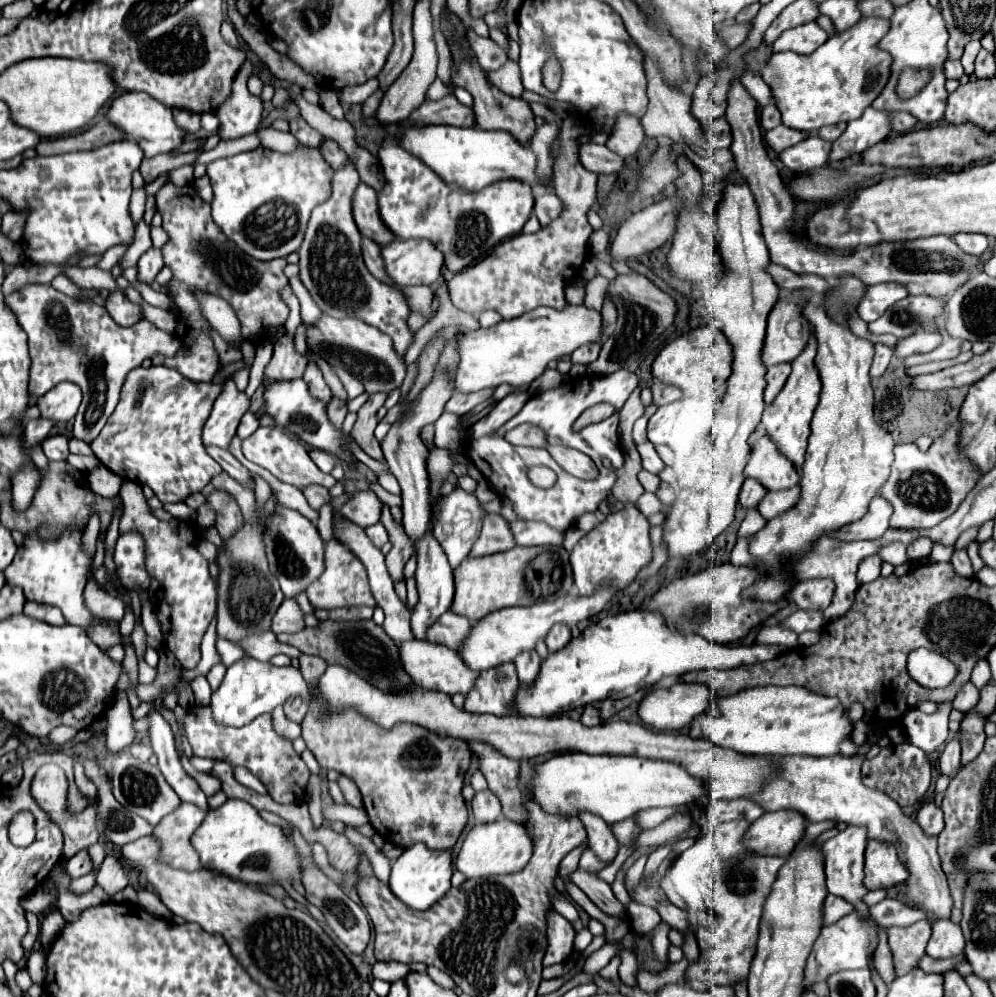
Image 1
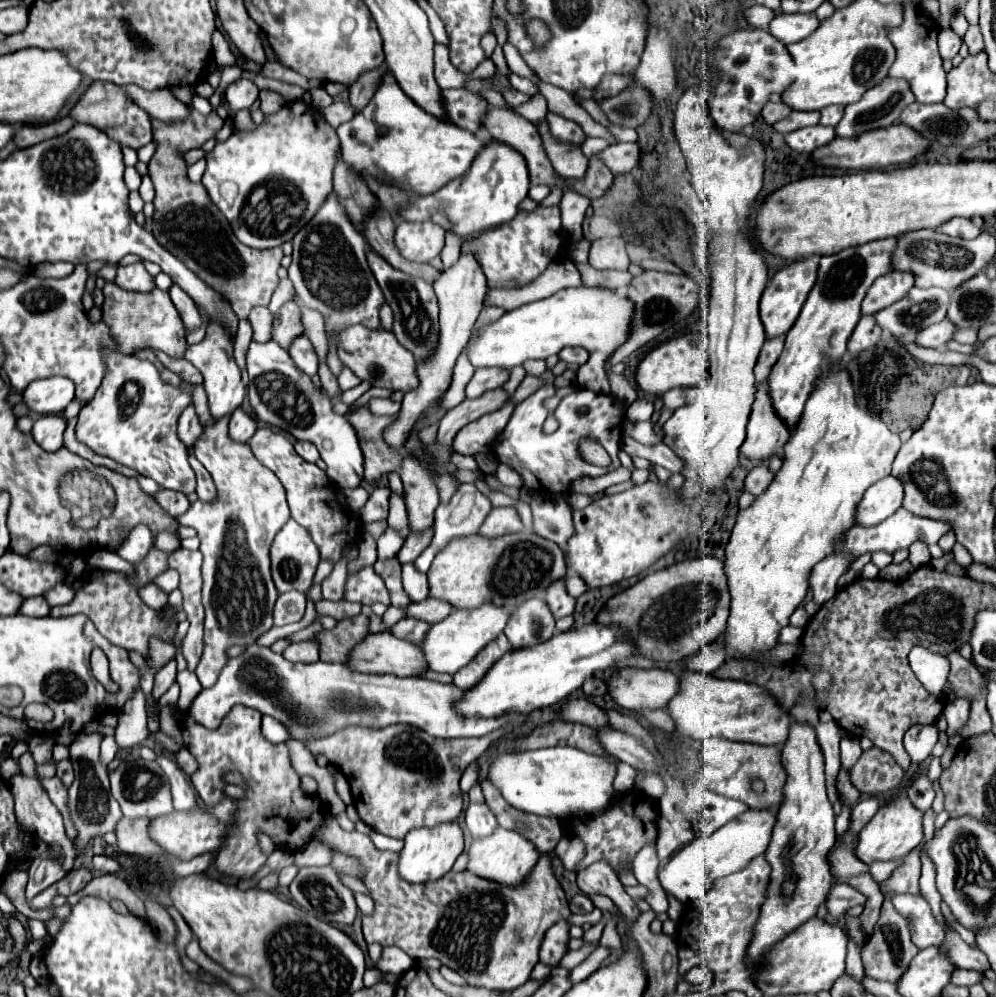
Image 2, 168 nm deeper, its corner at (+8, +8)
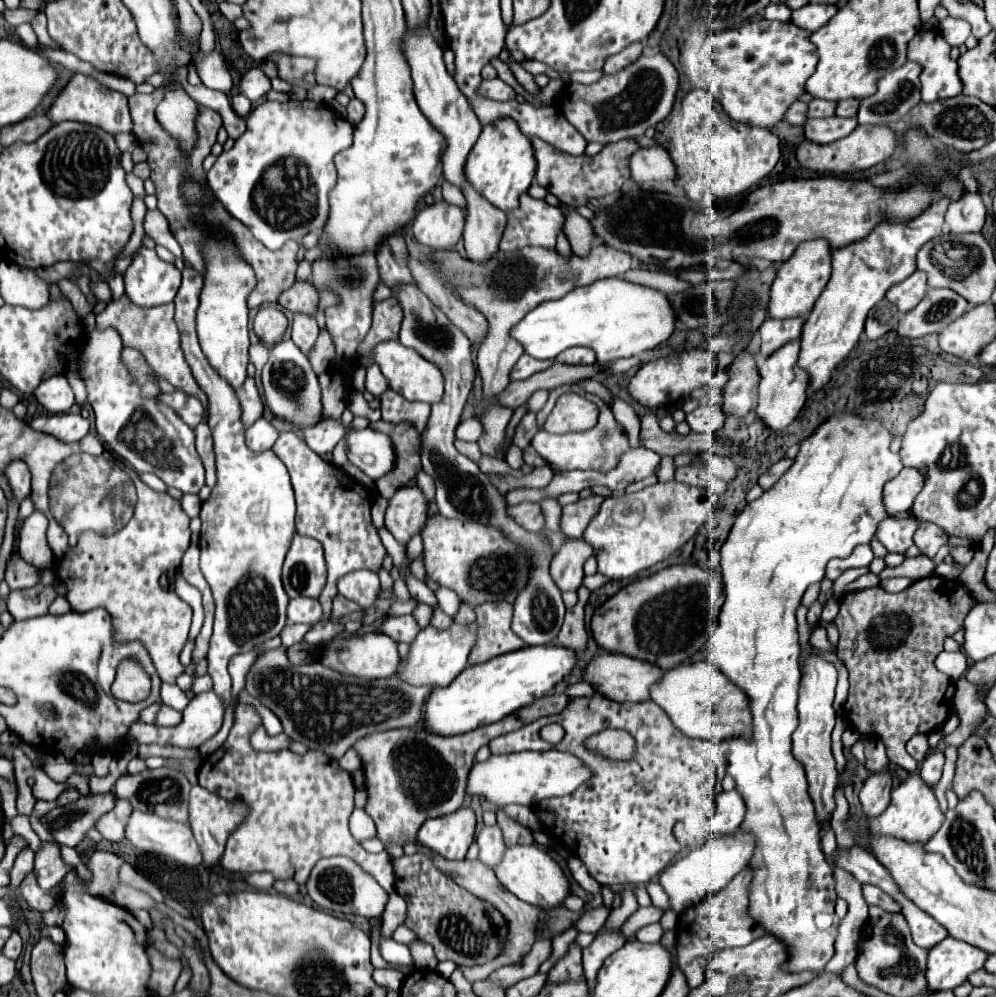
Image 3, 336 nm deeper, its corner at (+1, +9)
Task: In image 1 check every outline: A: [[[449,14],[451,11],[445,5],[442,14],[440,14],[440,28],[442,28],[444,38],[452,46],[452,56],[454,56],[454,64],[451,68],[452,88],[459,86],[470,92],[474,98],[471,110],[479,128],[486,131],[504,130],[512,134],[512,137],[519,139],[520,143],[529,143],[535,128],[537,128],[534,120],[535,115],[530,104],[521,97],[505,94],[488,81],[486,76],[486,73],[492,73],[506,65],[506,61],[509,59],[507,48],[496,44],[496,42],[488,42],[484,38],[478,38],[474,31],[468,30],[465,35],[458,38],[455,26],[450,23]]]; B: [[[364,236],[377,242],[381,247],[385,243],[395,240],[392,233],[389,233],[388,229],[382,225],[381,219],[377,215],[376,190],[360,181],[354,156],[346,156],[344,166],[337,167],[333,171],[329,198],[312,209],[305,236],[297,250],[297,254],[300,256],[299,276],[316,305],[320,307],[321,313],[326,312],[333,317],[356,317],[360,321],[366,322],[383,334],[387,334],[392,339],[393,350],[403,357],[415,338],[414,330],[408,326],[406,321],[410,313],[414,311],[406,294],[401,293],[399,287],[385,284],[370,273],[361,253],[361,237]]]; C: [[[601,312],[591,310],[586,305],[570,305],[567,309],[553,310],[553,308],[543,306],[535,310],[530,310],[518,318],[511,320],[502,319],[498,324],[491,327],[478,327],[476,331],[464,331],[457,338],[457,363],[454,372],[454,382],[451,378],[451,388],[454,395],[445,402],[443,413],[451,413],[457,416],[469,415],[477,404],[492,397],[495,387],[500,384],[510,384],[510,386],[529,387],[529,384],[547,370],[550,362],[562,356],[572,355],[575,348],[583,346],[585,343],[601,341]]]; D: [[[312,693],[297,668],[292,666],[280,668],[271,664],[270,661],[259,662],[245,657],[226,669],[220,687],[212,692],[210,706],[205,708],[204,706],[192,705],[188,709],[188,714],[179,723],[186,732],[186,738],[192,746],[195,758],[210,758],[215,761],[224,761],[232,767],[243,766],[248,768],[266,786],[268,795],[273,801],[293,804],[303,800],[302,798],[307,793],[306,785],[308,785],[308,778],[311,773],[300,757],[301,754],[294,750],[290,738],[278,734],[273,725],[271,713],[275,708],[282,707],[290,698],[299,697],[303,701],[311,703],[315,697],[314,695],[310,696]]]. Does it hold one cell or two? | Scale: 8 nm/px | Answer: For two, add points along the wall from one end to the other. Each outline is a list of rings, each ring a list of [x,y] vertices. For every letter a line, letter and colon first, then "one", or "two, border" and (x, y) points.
A: two, border (466, 34), (467, 42), (475, 55), (477, 63), (486, 72)
B: two, border (360, 181), (352, 192), (350, 205), (352, 221), (361, 236)
C: two, border (493, 389), (483, 388), (475, 392), (456, 392), (454, 394)
D: two, border (208, 707), (219, 722), (232, 726), (244, 725), (259, 713), (270, 713)

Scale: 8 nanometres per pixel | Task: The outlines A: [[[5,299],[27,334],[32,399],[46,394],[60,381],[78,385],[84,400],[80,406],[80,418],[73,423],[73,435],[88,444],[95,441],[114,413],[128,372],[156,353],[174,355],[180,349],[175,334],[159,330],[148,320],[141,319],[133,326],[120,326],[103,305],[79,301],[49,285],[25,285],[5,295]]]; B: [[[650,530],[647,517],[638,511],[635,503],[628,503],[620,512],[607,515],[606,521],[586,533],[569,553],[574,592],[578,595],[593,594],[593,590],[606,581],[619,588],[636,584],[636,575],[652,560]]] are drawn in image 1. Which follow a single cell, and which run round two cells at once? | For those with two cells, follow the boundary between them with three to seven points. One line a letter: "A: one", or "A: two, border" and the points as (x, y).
A: one
B: one

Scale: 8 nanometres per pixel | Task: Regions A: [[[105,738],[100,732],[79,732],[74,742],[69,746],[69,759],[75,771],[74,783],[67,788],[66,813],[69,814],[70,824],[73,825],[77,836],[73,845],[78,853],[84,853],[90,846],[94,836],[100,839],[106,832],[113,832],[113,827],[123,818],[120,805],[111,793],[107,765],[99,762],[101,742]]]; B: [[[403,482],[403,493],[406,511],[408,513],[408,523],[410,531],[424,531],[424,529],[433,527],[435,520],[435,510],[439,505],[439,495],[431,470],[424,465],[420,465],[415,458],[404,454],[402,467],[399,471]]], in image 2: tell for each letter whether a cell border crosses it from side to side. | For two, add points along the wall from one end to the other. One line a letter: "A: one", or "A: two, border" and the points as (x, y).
A: one
B: one

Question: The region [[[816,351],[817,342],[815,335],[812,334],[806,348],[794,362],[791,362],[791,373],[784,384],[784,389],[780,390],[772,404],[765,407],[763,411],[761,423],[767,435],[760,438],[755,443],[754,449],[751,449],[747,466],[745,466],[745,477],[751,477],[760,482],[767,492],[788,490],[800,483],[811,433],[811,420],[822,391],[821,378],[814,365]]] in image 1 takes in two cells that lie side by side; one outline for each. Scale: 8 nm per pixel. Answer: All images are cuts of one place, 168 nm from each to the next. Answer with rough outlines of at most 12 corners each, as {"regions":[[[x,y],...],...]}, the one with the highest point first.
{"regions":[[[812,334],[761,417],[780,454],[803,472],[822,391]],[[766,435],[751,449],[745,477],[767,492],[801,475]]]}

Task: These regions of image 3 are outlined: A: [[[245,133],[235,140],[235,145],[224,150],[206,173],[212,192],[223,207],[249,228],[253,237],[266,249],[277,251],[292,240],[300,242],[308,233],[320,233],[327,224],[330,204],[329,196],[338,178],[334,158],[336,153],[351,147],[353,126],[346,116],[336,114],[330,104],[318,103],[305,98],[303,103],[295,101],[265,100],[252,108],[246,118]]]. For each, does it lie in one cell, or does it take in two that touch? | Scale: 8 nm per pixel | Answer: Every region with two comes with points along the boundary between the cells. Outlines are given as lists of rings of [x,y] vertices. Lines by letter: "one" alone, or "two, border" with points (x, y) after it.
A: one

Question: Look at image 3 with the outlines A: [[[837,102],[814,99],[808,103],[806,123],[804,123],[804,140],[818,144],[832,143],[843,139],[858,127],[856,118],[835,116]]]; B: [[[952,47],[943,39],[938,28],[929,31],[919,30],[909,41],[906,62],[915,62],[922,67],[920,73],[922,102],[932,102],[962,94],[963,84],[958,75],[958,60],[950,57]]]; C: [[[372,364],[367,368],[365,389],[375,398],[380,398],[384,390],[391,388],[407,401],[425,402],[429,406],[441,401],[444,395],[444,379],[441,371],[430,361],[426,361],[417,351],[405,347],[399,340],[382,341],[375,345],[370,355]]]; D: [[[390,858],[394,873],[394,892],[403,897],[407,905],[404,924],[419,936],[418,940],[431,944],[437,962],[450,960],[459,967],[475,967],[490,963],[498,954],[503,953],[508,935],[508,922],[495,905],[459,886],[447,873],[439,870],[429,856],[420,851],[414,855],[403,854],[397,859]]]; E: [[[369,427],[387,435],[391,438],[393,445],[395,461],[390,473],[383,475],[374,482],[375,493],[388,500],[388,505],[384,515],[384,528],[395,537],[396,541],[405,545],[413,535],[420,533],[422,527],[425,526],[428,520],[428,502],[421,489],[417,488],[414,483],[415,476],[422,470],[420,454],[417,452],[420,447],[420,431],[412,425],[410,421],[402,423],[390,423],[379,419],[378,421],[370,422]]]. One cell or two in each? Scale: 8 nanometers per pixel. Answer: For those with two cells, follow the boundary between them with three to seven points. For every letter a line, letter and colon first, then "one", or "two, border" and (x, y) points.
A: two, border (834, 114), (820, 118), (806, 120)
B: one
C: two, border (372, 364), (378, 367), (388, 387)
D: one
E: two, border (413, 483), (404, 484), (387, 499)

